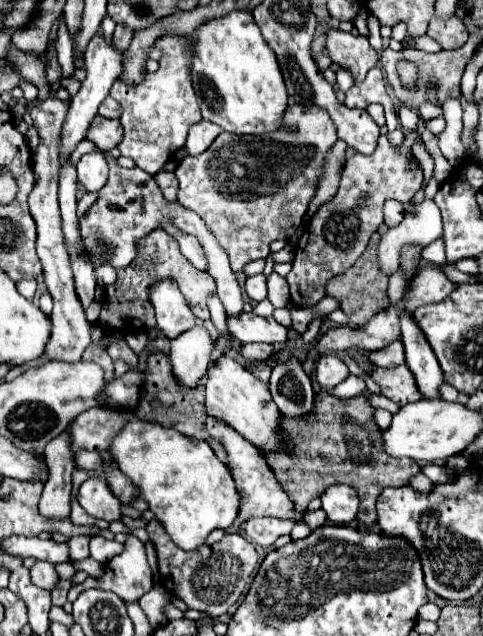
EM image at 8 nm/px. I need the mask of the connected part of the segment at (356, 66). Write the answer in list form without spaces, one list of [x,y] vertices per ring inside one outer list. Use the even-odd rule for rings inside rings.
[[[329,30],[325,32],[325,38],[331,60],[349,70],[355,78],[355,84],[361,84],[365,74],[379,62],[379,54],[369,46],[367,38],[351,36],[349,32],[341,30]]]

